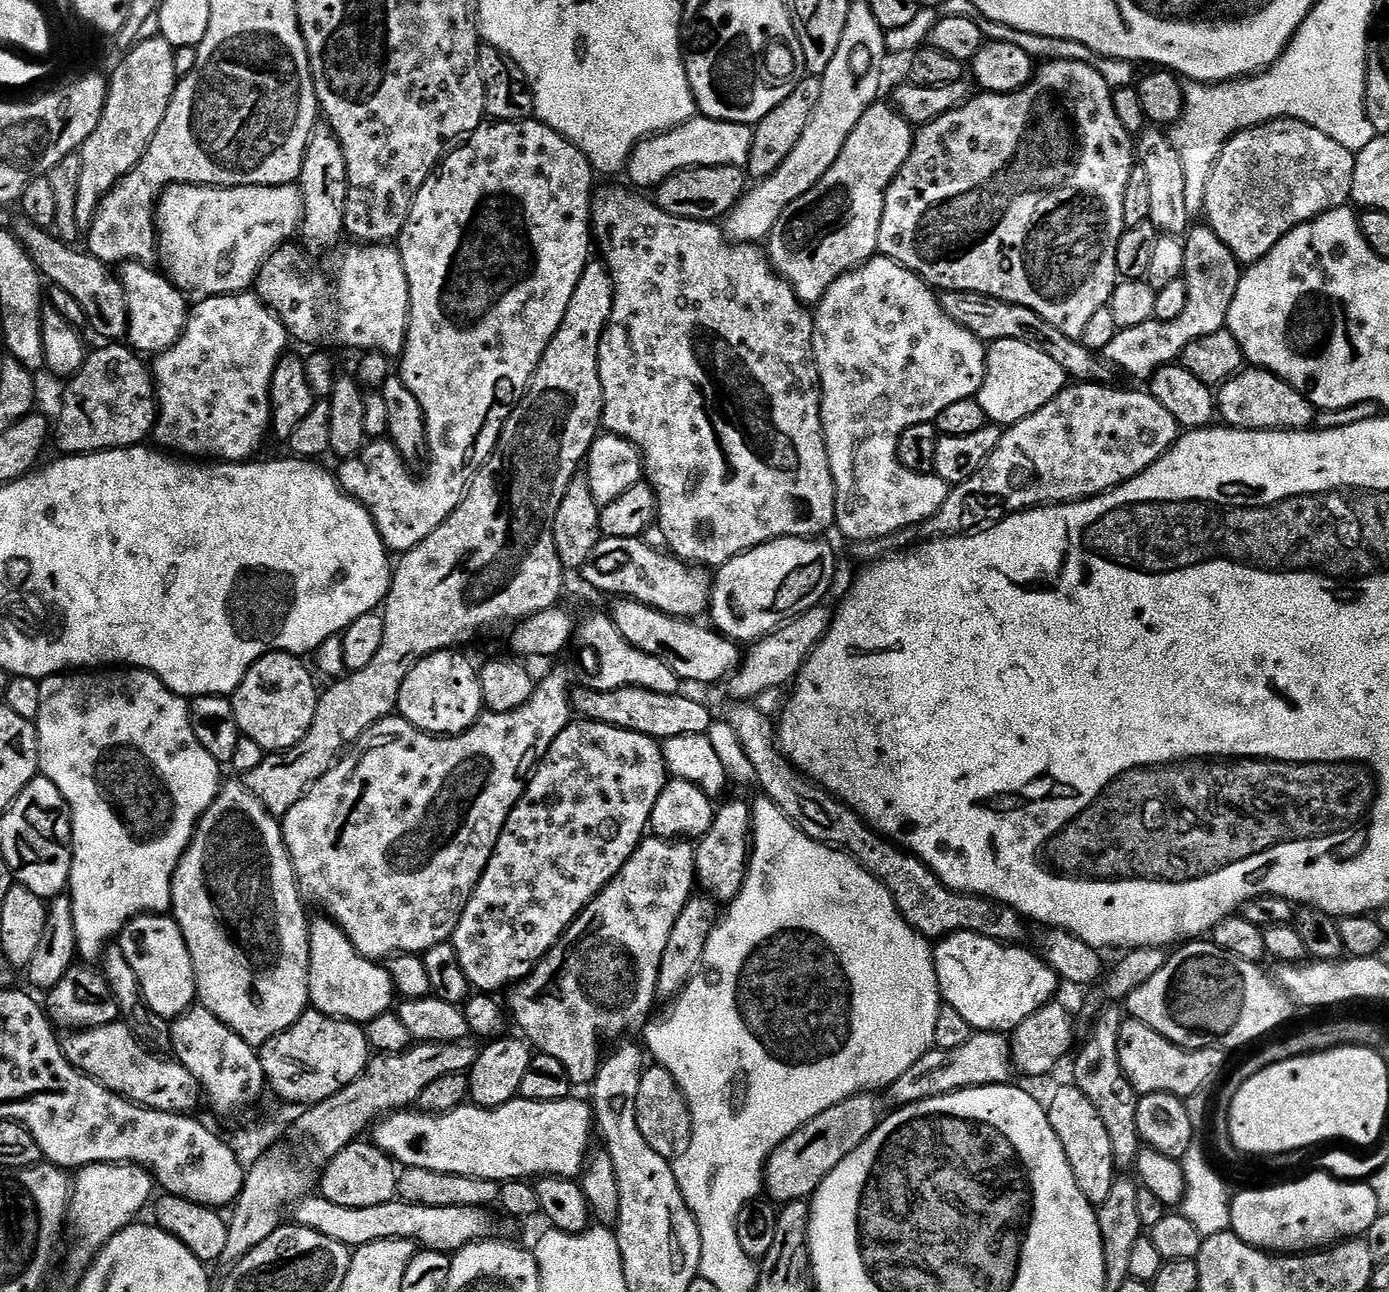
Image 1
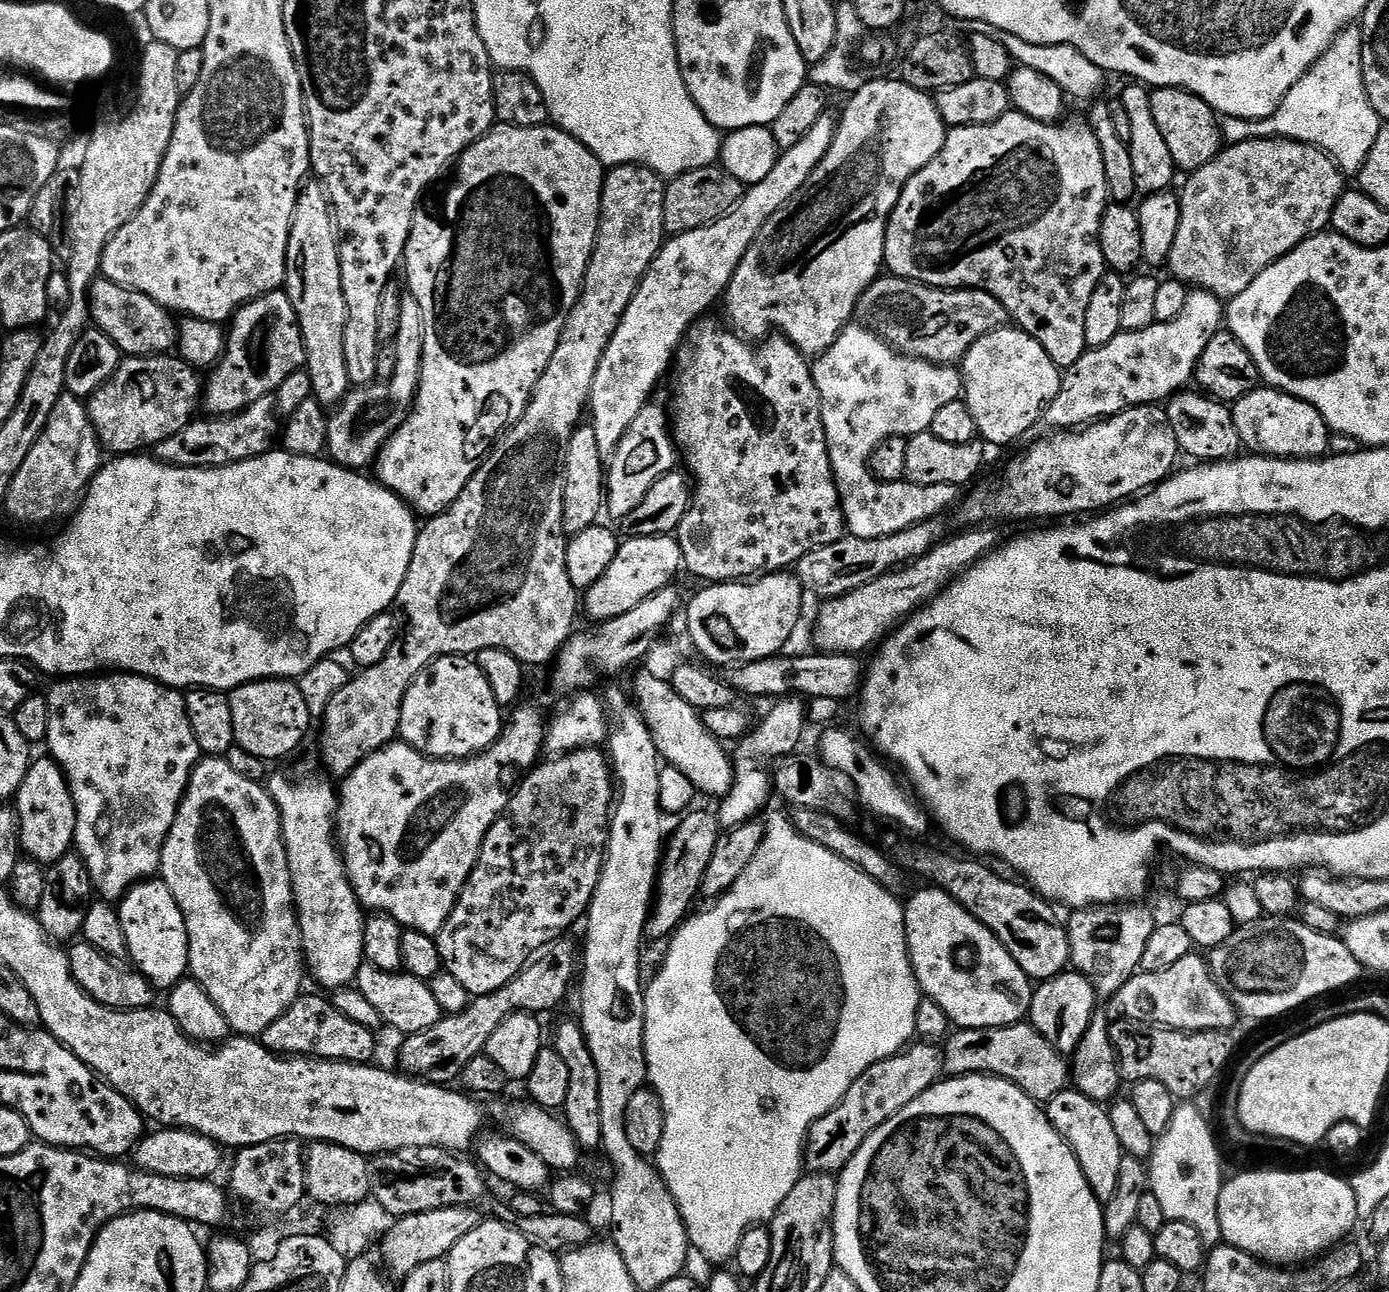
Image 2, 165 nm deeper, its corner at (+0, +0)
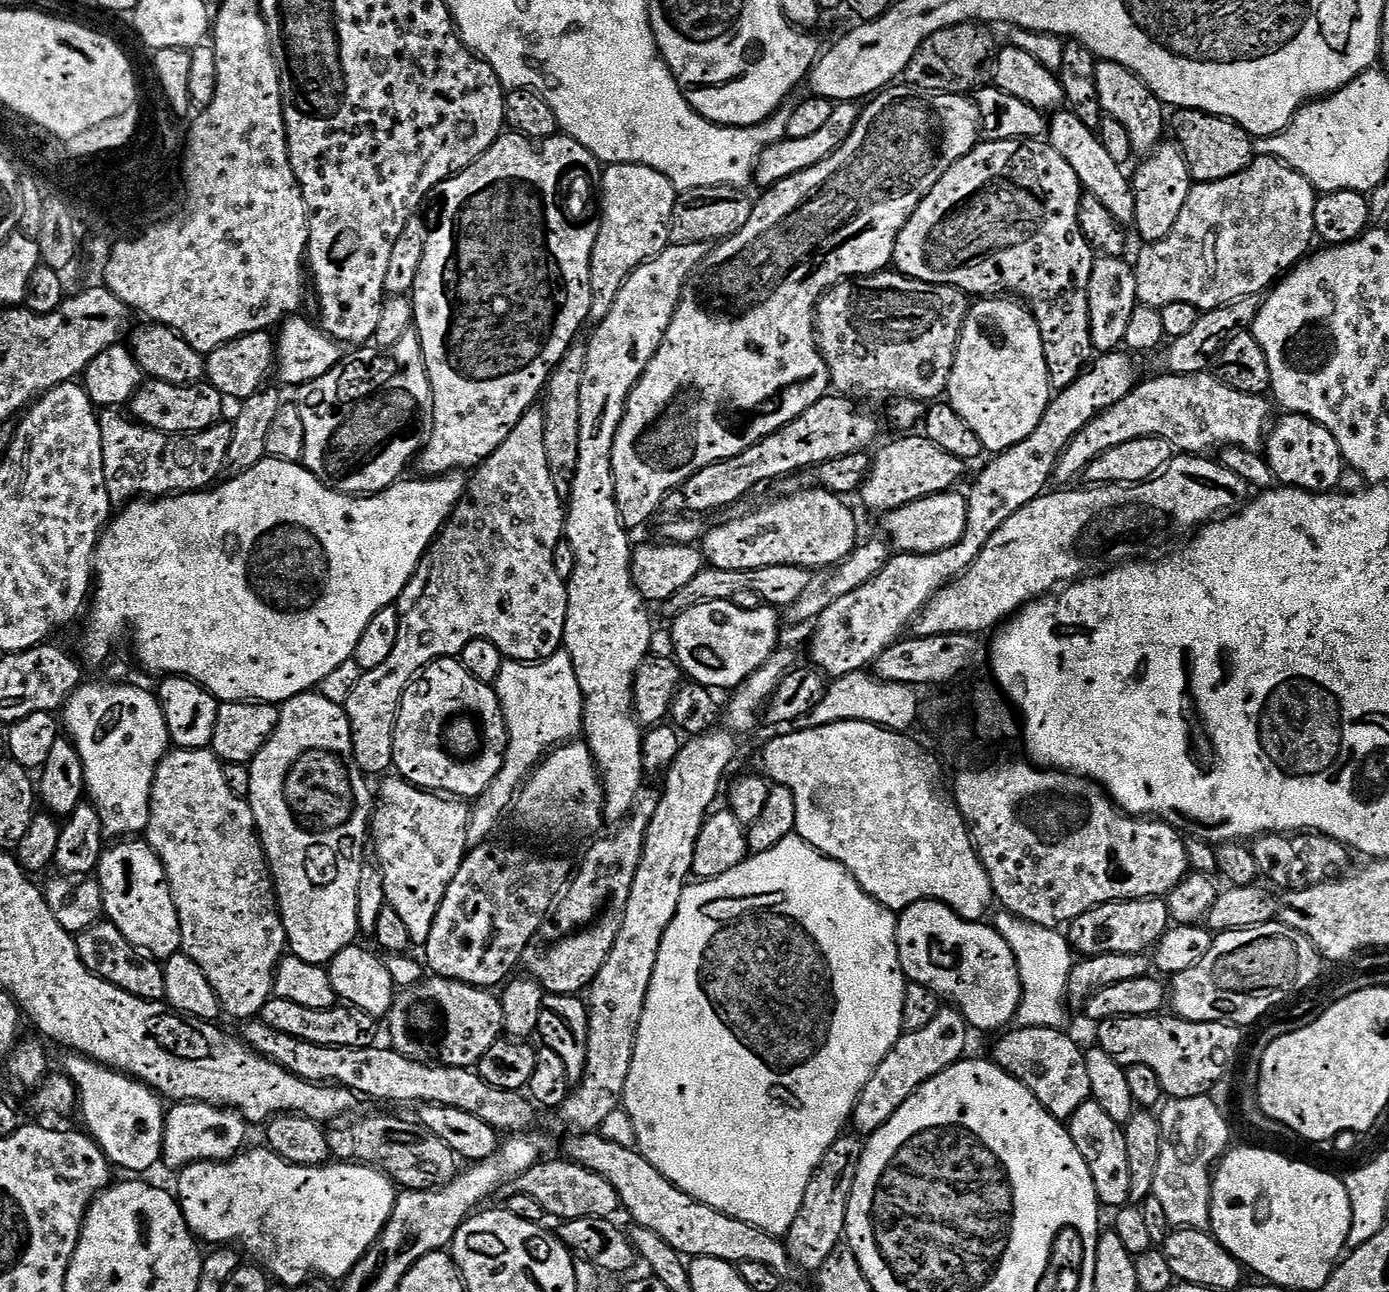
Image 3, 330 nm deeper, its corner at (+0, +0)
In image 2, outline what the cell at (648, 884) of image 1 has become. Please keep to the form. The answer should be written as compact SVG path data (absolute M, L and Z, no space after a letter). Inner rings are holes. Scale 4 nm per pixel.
M692 810L683 817L684 820L676 828L676 833L671 833L670 839L666 844L666 851L662 856L660 866L660 875L656 885L656 894L651 912L648 914L648 926L646 936L649 941L660 940L671 937L672 933L688 919L693 911L692 903L698 900L700 896L700 887L702 886L702 874L706 874L706 865L710 863L710 854L714 854L714 846L718 842L722 831L720 821L715 815L708 812L696 812Z

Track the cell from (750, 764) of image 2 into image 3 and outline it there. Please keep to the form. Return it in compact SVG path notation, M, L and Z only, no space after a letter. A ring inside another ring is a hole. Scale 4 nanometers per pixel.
M1117 350L1114 352L1106 352L1097 355L1092 363L1084 369L1084 372L1071 384L1069 388L1061 388L1052 397L1052 401L1048 403L1048 409L1042 414L1042 422L1038 422L1038 426L1034 430L1034 434L1030 434L1030 438L1026 438L1022 442L1018 442L1014 446L1010 446L1004 452L997 452L991 457L992 460L980 473L976 476L976 481L972 484L972 489L967 489L966 495L968 497L968 522L966 524L966 534L962 534L962 538L954 546L950 546L946 550L938 550L938 554L910 554L909 552L901 552L893 555L887 562L886 566L882 566L882 570L878 574L874 574L874 578L870 578L870 582L866 582L866 586L858 586L858 590L850 590L850 594L846 594L843 598L838 598L838 602L833 602L832 605L826 606L826 610L822 610L822 614L816 617L814 627L816 630L812 636L810 644L810 658L809 660L815 667L819 668L829 679L835 680L844 677L850 673L863 671L887 650L892 644L895 644L900 637L905 635L906 629L915 620L916 616L924 607L930 602L930 598L934 598L934 594L938 594L938 590L942 590L951 580L957 580L964 571L974 562L974 558L978 558L978 554L982 554L982 546L986 546L986 542L990 542L990 534L994 534L994 530L998 530L998 526L1002 526L1002 522L1006 522L1006 518L1010 518L1010 514L1018 514L1018 510L1022 510L1022 506L1026 506L1030 502L1034 502L1040 496L1044 495L1046 489L1049 487L1048 483L1053 483L1056 467L1060 461L1060 455L1070 446L1070 442L1078 435L1087 424L1096 416L1102 415L1106 410L1110 410L1110 406L1114 406L1118 402L1122 402L1122 398L1126 398L1126 394L1130 394L1136 389L1138 377L1136 377L1136 364L1132 360L1133 357L1127 351Z

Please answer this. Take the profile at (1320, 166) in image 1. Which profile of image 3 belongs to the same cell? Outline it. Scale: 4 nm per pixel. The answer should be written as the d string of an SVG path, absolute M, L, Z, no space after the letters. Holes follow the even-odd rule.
M1256 156L1246 170L1234 174L1230 178L1222 178L1213 184L1193 183L1190 194L1186 198L1186 206L1182 206L1182 214L1178 214L1178 222L1174 222L1174 230L1166 238L1162 238L1153 244L1145 243L1140 257L1134 260L1136 270L1136 285L1138 286L1137 301L1151 308L1165 308L1174 302L1190 302L1190 306L1199 308L1201 313L1209 312L1215 308L1221 308L1227 304L1234 304L1236 301L1247 296L1260 296L1267 293L1285 274L1292 271L1301 260L1309 255L1308 243L1316 236L1314 226L1314 206L1318 199L1318 193L1306 177L1290 165L1283 164L1281 160L1275 160L1269 156Z

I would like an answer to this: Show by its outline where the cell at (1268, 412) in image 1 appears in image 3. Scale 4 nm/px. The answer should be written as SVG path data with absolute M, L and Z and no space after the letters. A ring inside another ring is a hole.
M1297 412L1281 415L1281 420L1271 425L1266 432L1266 459L1275 479L1289 488L1301 488L1307 492L1334 492L1346 467L1344 455L1326 426Z

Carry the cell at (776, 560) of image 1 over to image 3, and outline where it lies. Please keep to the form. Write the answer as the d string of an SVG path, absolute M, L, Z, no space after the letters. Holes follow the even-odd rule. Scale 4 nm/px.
M706 602L675 617L672 624L674 659L683 675L709 690L735 690L772 657L780 640L781 613L771 606L743 608L740 602Z

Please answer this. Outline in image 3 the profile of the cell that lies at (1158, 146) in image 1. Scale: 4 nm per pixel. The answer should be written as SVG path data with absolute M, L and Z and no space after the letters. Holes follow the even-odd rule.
M1100 60L1096 65L1096 81L1101 113L1122 122L1122 127L1130 137L1132 151L1137 157L1151 156L1152 151L1166 136L1166 116L1164 120L1166 105L1154 95L1150 86L1146 86L1146 82L1142 82L1142 78L1138 78L1138 74L1134 74L1118 62Z

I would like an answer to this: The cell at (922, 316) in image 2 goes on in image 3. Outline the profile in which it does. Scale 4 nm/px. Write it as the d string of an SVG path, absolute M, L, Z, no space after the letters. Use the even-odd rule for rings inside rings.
M895 270L876 272L873 276L853 276L841 280L833 288L828 289L820 298L816 306L816 339L820 346L820 353L828 367L828 378L831 387L840 394L856 394L852 392L877 392L880 396L892 396L891 398L913 398L921 402L932 402L943 397L948 391L950 374L956 357L956 347L960 341L960 331L964 329L964 320L968 316L970 307L969 293L955 288L949 284L931 284L921 280L911 280L909 276L903 276Z

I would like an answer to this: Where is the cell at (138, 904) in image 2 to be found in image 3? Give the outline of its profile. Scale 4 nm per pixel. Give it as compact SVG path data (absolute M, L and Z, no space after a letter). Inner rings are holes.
M124 838L113 844L105 847L94 873L102 890L104 916L135 948L161 962L168 960L181 951L180 919L162 862L143 839Z

